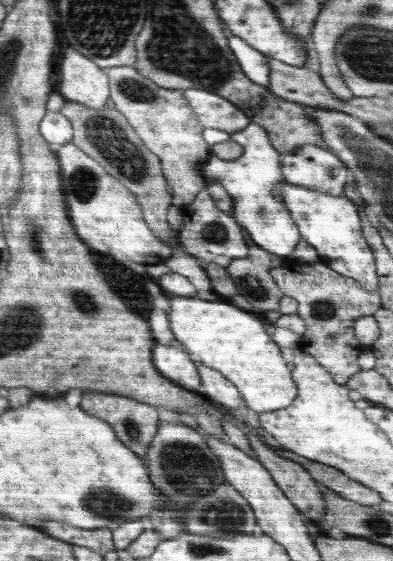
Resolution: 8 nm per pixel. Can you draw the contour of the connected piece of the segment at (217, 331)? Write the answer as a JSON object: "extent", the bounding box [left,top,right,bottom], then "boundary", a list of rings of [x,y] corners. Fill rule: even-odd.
{"extent":[168,294,297,413],"boundary":[[[169,294],[169,306],[171,312],[168,314],[169,326],[177,342],[181,342],[194,359],[205,366],[219,371],[227,380],[230,380],[240,392],[246,405],[256,413],[269,412],[285,408],[293,402],[297,394],[297,387],[292,379],[292,370],[281,357],[279,346],[271,339],[259,320],[259,313],[249,312],[234,306],[227,300],[219,298],[195,298],[183,295]]]}

